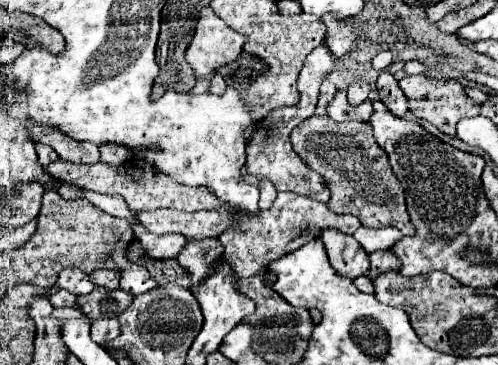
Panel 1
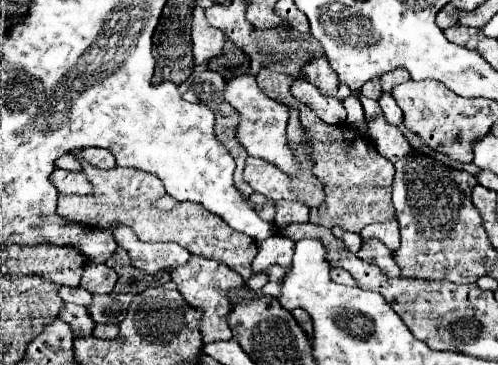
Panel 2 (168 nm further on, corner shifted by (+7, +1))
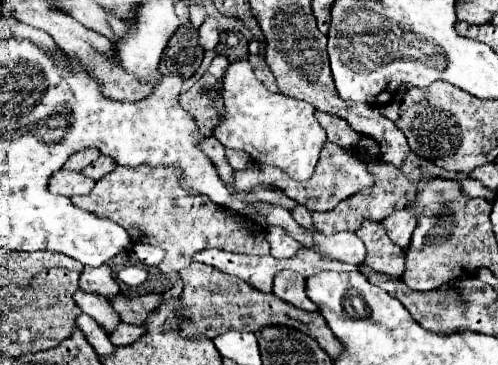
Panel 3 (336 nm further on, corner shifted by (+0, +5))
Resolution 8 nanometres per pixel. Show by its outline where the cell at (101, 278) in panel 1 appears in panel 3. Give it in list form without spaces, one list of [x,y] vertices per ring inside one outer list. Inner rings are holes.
[[[98,266],[98,268],[84,268],[80,274],[80,290],[102,294],[106,298],[114,298],[120,294],[118,282],[112,276],[110,266]]]

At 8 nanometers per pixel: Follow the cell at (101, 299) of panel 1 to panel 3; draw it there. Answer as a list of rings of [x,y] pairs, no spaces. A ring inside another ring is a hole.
[[[152,292],[152,294],[144,294],[144,296],[134,296],[134,298],[118,294],[110,302],[112,302],[114,310],[120,314],[122,322],[142,326],[146,322],[148,314],[152,314],[160,306],[160,300],[162,300],[162,296]]]

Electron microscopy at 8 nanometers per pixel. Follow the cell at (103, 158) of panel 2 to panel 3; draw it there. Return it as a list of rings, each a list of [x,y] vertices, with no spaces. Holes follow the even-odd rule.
[[[86,148],[86,150],[80,150],[80,152],[72,154],[72,156],[68,158],[68,162],[66,162],[62,168],[72,170],[72,164],[74,164],[76,168],[84,168],[84,166],[92,164],[98,156],[100,156],[100,150],[98,150],[98,148]]]

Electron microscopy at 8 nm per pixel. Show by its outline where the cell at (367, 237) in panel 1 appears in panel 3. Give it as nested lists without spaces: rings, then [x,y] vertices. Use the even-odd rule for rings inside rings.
[[[402,208],[392,212],[388,218],[382,220],[388,236],[392,238],[392,242],[396,242],[402,248],[408,248],[410,238],[412,238],[412,230],[416,228],[416,212],[410,208]]]

